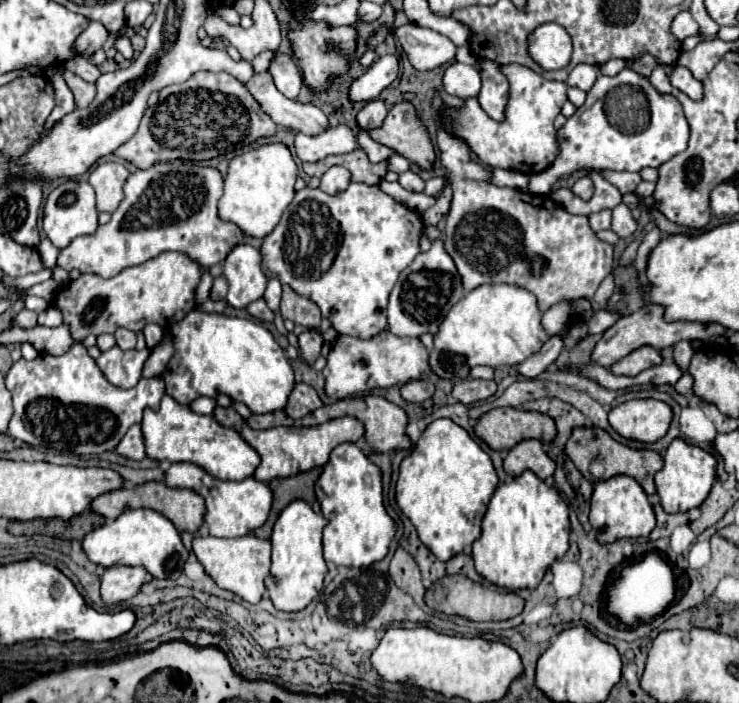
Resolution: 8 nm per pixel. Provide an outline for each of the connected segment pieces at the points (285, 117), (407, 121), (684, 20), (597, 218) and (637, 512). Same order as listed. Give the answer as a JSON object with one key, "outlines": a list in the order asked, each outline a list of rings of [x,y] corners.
{"outlines":[[[[270,73],[254,75],[246,87],[276,125],[296,129],[306,135],[320,135],[328,129],[328,119],[316,105],[304,105],[284,97],[272,83]]],[[[408,101],[396,103],[388,111],[384,125],[376,131],[370,131],[370,137],[394,149],[410,163],[416,163],[420,169],[426,169],[426,171],[432,169],[432,163],[436,159],[434,147],[428,139],[424,125],[416,115],[416,109]]],[[[682,11],[672,23],[672,33],[678,39],[686,39],[686,37],[700,35],[700,29],[698,29],[698,23],[692,19],[692,15],[688,11]]],[[[608,209],[598,211],[598,213],[590,213],[590,215],[588,215],[588,221],[590,221],[590,227],[592,227],[594,231],[610,229],[610,223],[612,223],[612,213],[610,213]]],[[[616,475],[594,485],[594,493],[590,499],[590,525],[592,531],[596,533],[596,541],[600,545],[608,545],[622,537],[628,539],[648,537],[656,525],[656,517],[652,505],[648,503],[648,497],[644,495],[644,489],[632,477]]]]}

